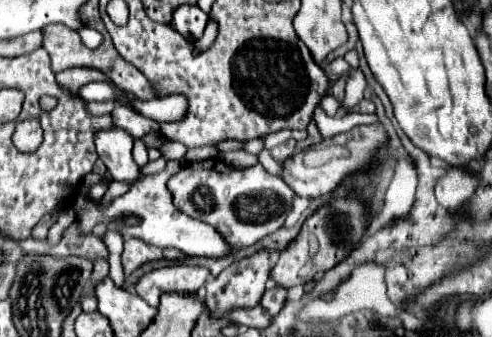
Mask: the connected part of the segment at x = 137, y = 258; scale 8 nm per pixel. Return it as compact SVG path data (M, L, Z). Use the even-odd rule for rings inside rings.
M127 239L125 241L125 249L123 249L123 269L125 269L125 277L129 277L137 267L149 263L149 261L159 261L165 259L163 249L145 243L141 239Z

